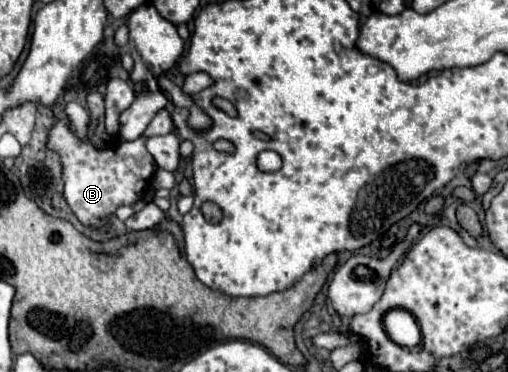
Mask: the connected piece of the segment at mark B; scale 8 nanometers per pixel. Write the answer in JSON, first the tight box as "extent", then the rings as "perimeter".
{"extent":[48,109,174,227],"perimeter":[[[160,109],[150,121],[144,135],[132,143],[114,143],[106,149],[96,149],[90,141],[80,141],[70,129],[68,123],[58,121],[50,131],[48,147],[60,153],[62,159],[62,179],[64,179],[64,197],[76,217],[90,227],[104,225],[104,217],[114,213],[118,205],[134,203],[142,197],[142,191],[148,179],[156,171],[153,157],[144,147],[144,139],[150,135],[166,135],[174,131],[172,117],[166,109]]]}

